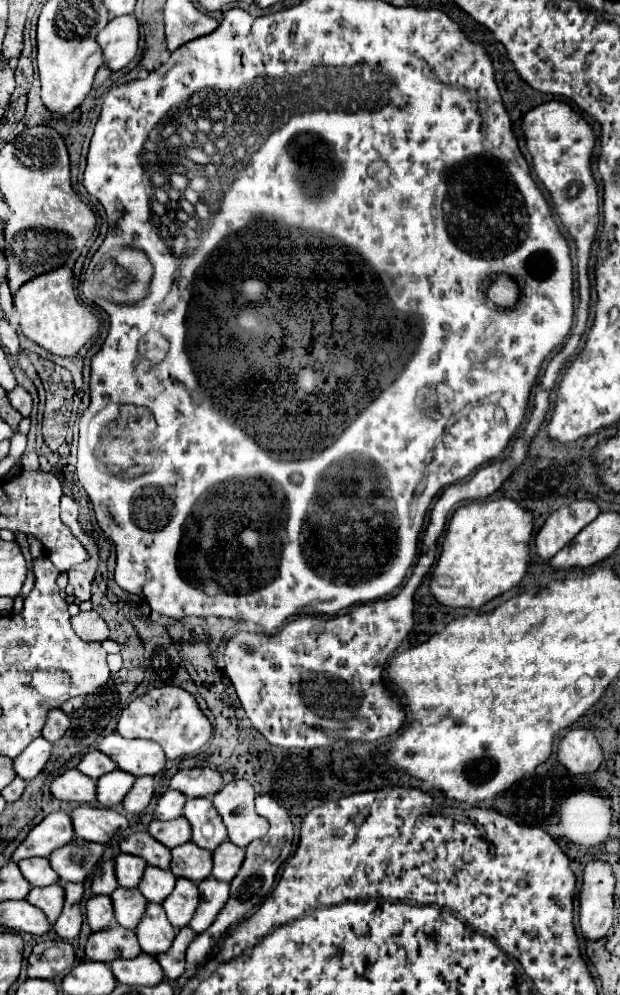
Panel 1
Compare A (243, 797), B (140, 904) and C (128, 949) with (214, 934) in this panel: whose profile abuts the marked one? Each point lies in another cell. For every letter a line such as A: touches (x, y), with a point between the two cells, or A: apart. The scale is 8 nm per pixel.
A: touches (263, 817)
B: apart
C: apart

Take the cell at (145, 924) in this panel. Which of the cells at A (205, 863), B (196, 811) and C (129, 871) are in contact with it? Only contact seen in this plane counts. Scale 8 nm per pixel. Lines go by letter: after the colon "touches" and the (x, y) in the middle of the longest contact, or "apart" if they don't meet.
A: apart
B: apart
C: apart

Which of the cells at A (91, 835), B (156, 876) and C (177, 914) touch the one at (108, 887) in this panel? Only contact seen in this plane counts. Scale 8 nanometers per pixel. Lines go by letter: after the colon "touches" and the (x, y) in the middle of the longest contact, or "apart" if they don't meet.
A: apart
B: apart
C: apart

